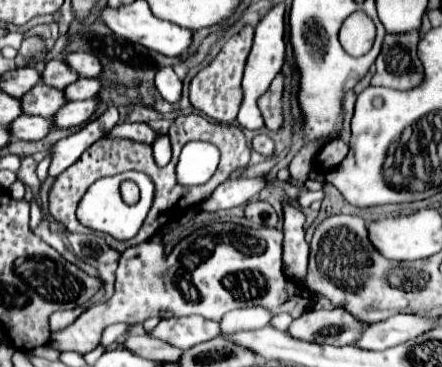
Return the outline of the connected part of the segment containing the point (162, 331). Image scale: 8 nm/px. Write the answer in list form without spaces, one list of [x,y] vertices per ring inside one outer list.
[[[199,315],[161,319],[161,323],[149,335],[183,351],[183,349],[189,349],[191,345],[217,337],[219,323],[203,319]]]

